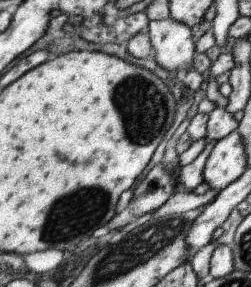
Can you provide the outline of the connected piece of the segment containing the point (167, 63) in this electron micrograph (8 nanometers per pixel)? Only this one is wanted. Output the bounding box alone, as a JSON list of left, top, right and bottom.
[145,18,195,77]

